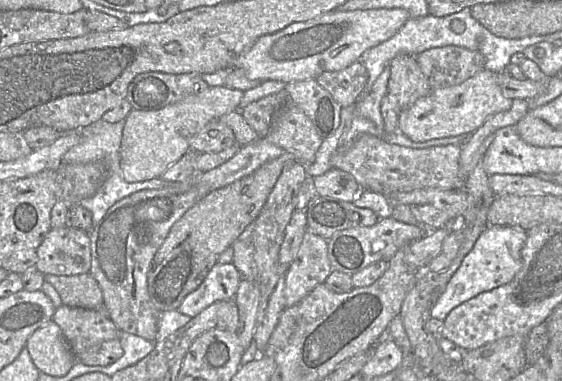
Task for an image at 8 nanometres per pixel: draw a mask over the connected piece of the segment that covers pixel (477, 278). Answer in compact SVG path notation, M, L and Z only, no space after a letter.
M487 225L434 303L430 317L443 321L461 303L512 281L522 267L521 250L526 239L527 230L521 227Z

